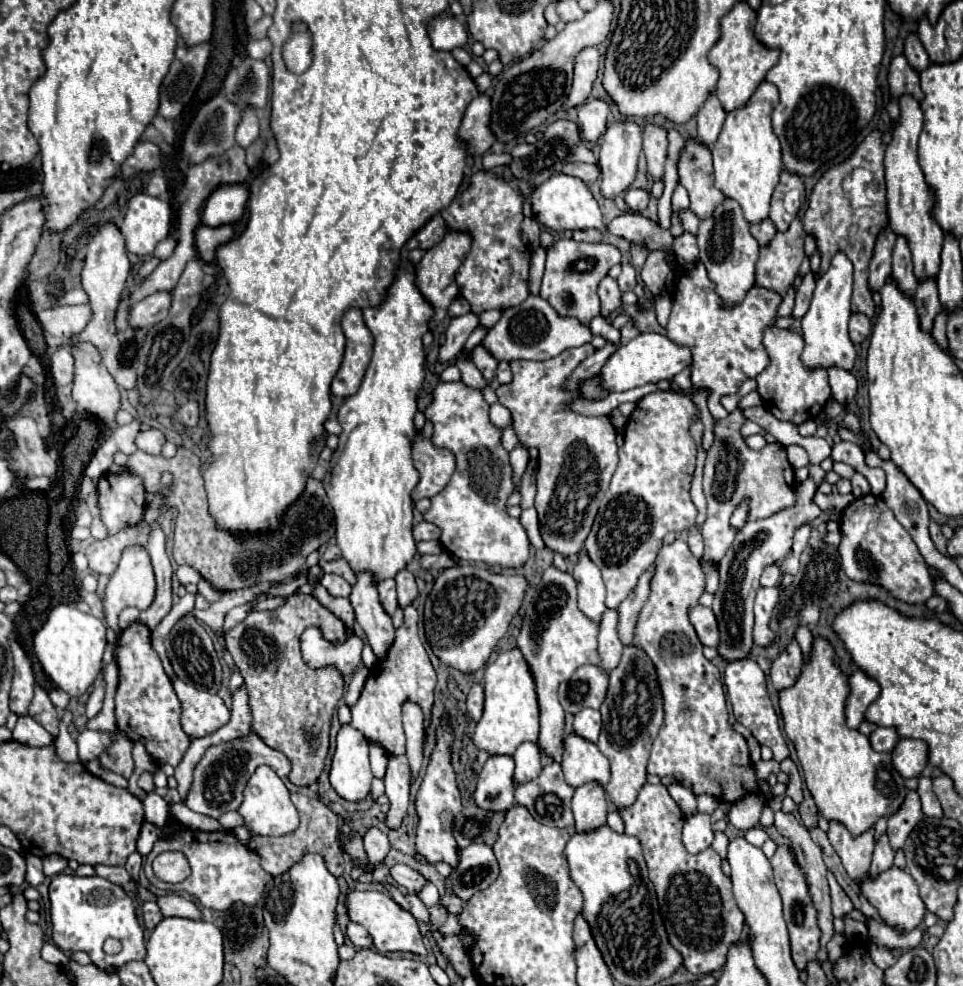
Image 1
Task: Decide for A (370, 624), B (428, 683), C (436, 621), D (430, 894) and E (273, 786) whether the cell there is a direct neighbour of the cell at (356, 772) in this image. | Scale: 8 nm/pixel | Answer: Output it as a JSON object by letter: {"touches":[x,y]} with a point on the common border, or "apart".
{"A":"apart","B":{"touches":[360,732]},"C":"apart","D":"apart","E":"apart"}

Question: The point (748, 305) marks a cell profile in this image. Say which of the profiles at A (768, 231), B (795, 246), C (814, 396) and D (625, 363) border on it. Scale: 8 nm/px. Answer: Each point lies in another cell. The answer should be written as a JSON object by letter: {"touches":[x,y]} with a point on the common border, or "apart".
{"A":"apart","B":{"touches":[770,290]},"C":{"touches":[765,350]},"D":{"touches":[682,345]}}

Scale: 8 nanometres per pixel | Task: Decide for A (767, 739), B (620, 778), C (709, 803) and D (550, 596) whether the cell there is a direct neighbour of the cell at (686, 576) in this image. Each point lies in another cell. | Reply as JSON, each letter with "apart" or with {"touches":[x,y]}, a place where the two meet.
{"A":{"touches":[725,692]},"B":{"touches":[661,698]},"C":{"touches":[710,795]},"D":"apart"}

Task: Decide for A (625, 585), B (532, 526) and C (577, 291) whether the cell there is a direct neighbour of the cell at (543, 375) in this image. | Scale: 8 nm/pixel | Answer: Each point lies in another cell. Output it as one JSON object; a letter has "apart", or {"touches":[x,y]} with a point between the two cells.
{"A":{"touches":[601,497]},"B":{"touches":[539,525]},"C":"apart"}

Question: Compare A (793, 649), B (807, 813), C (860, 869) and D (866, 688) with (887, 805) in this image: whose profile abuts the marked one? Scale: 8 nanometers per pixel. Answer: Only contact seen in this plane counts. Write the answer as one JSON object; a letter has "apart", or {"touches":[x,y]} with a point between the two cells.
{"A":{"touches":[796,676]},"B":{"touches":[815,803]},"C":{"touches":[848,828]},"D":{"touches":[845,705]}}

